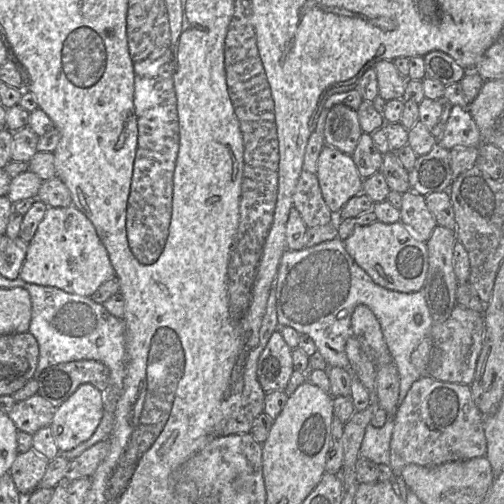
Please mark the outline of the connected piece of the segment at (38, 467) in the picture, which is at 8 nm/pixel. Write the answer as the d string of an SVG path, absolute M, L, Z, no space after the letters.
M34 449L18 453L9 473L22 496L26 497L38 488L37 486L46 472L48 462L48 459L42 457Z

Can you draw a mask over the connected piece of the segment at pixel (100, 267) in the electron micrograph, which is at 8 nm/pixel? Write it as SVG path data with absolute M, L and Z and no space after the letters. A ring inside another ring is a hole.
M74 205L48 207L37 231L28 243L19 277L28 283L59 288L90 297L104 282L116 277L108 252L87 216Z

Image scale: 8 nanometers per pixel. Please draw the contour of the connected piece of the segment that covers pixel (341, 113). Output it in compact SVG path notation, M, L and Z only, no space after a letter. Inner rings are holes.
M343 104L329 109L324 128L326 145L352 155L362 133L357 110Z

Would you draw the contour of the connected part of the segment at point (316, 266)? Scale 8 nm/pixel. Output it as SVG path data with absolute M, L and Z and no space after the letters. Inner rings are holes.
M335 238L301 250L287 249L282 255L276 277L276 305L280 327L290 326L299 334L308 335L315 343L317 350L327 362L328 367L340 367L350 370L350 362L345 346L353 335L351 318L354 309L360 305L368 306L377 317L386 345L397 367L400 389L398 405L404 400L412 384L421 378L421 374L411 362L411 354L426 338L430 338L433 323L428 305L422 290L412 293L386 289L376 284L372 278L353 260L347 252L343 240Z

